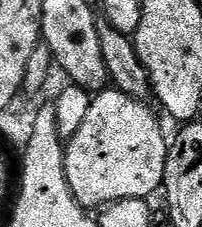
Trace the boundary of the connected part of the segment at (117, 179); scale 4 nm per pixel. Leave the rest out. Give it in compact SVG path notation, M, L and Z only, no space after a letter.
M106 87L93 97L91 111L87 111L83 127L79 127L79 131L68 138L65 145L67 180L83 208L97 211L123 199L149 199L156 189L158 192L164 186L170 142L167 137L165 141L160 119L153 114L152 107L145 104L149 103L142 98L132 97L116 87Z

